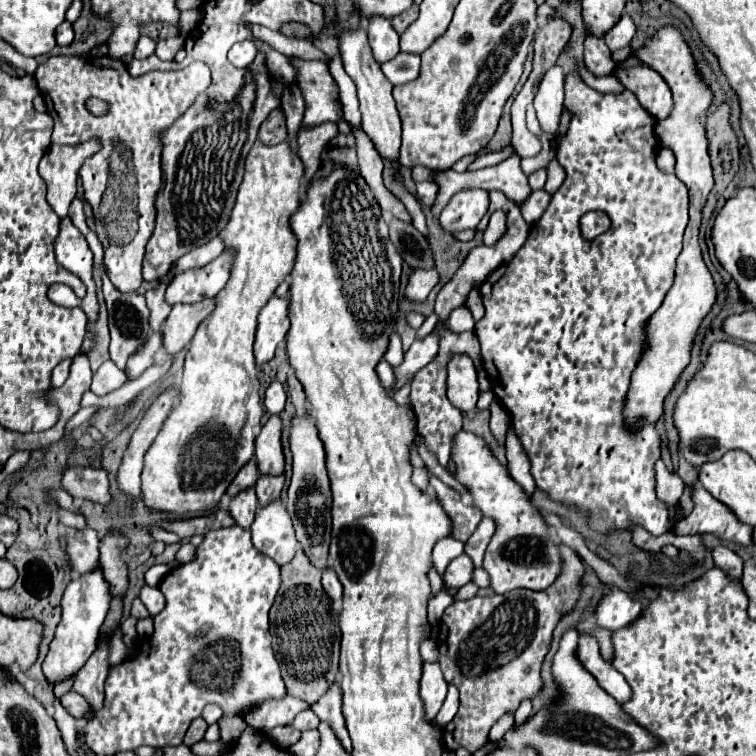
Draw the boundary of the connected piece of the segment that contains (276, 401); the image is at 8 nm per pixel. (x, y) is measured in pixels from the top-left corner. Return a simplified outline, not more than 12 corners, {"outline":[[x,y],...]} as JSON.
{"outline":[[280,382],[266,390],[264,406],[278,414],[286,404],[286,390]]}

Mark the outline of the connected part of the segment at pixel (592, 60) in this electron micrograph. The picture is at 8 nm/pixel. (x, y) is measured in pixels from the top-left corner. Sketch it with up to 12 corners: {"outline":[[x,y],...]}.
{"outline":[[588,36],[584,64],[590,72],[612,74],[616,64],[602,38]]}

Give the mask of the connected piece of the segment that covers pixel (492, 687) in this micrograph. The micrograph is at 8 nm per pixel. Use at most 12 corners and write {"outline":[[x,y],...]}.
{"outline":[[558,544],[544,592],[454,600],[438,640],[460,690],[448,750],[490,728],[542,690],[560,618],[584,566]]}

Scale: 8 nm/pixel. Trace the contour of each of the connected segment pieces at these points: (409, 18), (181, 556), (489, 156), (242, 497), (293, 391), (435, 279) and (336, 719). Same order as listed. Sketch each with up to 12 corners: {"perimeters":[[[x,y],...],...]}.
{"perimeters":[[[418,6],[392,18],[392,26],[402,34],[416,18]],[[190,542],[180,546],[176,560],[188,564],[196,556],[196,546]],[[512,146],[476,155],[467,171],[496,165],[514,154]],[[254,488],[238,492],[228,506],[244,530],[254,522],[258,498]],[[294,374],[288,376],[288,394],[296,412],[308,410],[304,388]],[[417,268],[408,276],[404,296],[424,302],[439,281],[435,268]],[[340,682],[328,688],[314,714],[328,722],[350,752],[350,736],[342,716]]]}

